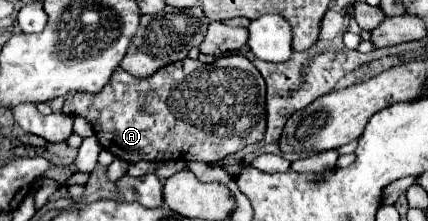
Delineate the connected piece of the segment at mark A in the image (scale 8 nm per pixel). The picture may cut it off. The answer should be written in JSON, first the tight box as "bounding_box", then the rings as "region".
{"bounding_box":[63,54,265,162],"region":[[[229,54],[229,56],[221,56],[217,58],[213,64],[203,64],[201,60],[179,60],[173,64],[167,64],[167,68],[159,68],[155,74],[147,76],[147,78],[137,78],[129,72],[123,72],[121,68],[117,68],[115,76],[111,76],[111,82],[97,94],[89,94],[89,92],[77,92],[71,98],[65,100],[63,106],[63,114],[81,114],[85,116],[95,130],[95,136],[99,140],[99,144],[109,150],[113,156],[125,160],[125,162],[141,162],[141,160],[149,160],[149,162],[167,162],[167,160],[195,160],[195,162],[217,162],[223,160],[225,156],[231,156],[239,150],[243,150],[249,144],[261,142],[263,140],[263,132],[265,132],[265,80],[259,74],[259,70],[243,56],[243,54]]]}

